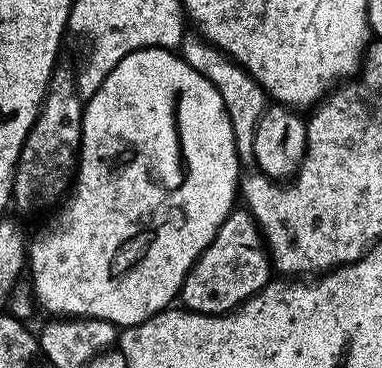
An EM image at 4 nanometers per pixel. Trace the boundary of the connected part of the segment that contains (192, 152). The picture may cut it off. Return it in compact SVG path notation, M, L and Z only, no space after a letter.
M147 47L141 51L130 53L110 69L106 81L84 103L84 119L80 130L80 154L74 172L74 182L67 196L68 204L64 212L52 223L52 231L31 240L26 251L26 267L32 271L32 291L36 299L52 317L79 317L81 319L105 319L116 324L117 328L134 327L137 323L145 323L151 315L165 310L171 299L175 300L180 293L180 286L185 277L198 261L198 257L208 248L210 241L218 233L222 221L234 209L232 202L237 202L238 188L242 178L242 160L236 152L234 129L230 125L230 117L226 113L226 105L222 97L218 97L218 89L198 69L191 67L175 50L167 47Z

